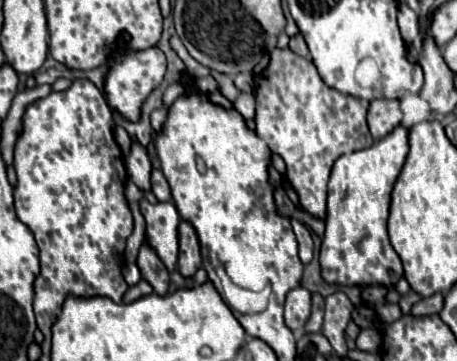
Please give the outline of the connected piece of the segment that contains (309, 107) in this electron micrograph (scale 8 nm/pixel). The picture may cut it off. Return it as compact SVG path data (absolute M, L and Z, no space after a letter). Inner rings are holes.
M273 49L271 51L271 63L257 83L255 99L257 99L257 115L255 115L257 135L263 137L269 145L269 149L273 153L281 155L283 161L287 163L285 175L291 181L293 189L297 191L301 207L305 211L309 211L313 217L325 219L325 215L327 215L327 203L325 203L327 179L329 179L335 159L345 153L353 153L357 149L369 147L373 143L369 129L367 129L367 121L365 121L367 111L361 107L357 97L343 95L337 89L325 85L313 65L313 61L295 55L291 49Z

